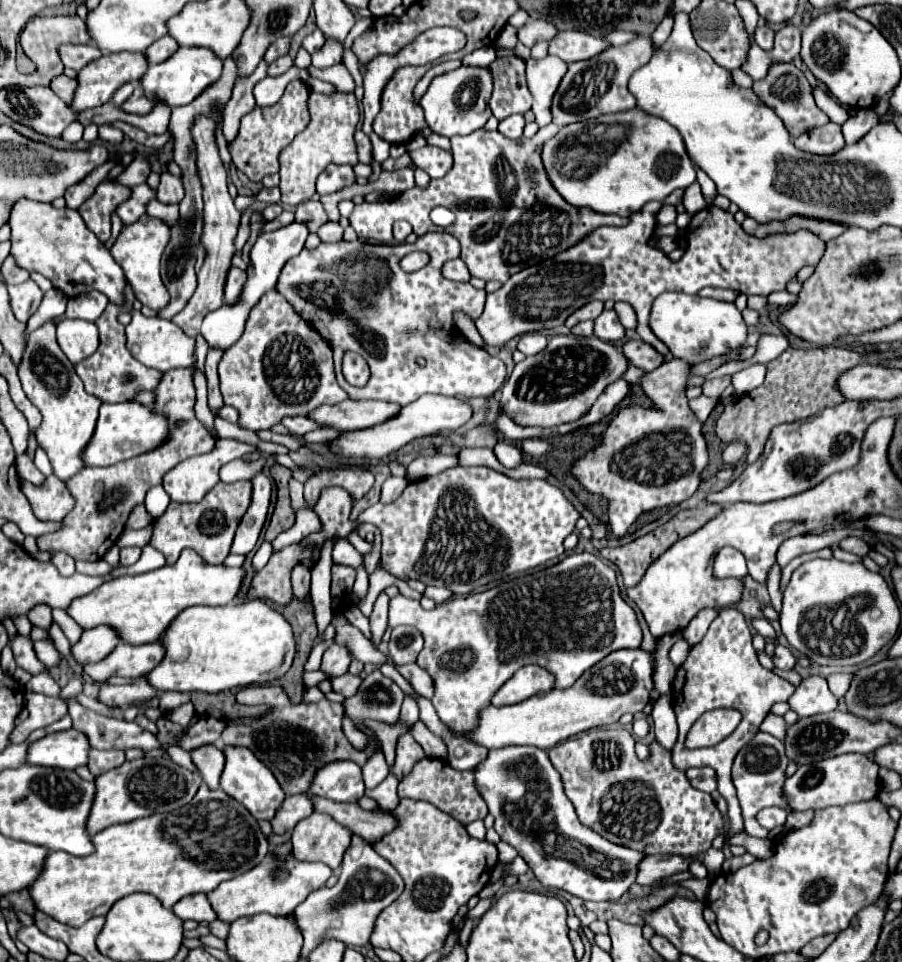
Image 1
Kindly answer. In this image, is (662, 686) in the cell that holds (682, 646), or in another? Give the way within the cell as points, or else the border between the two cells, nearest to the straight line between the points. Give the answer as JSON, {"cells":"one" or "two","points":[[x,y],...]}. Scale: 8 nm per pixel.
{"cells":"two","points":[[677,668],[675,667],[674,663],[672,663],[672,661],[670,660],[669,652],[671,647],[680,639],[683,638]]}

